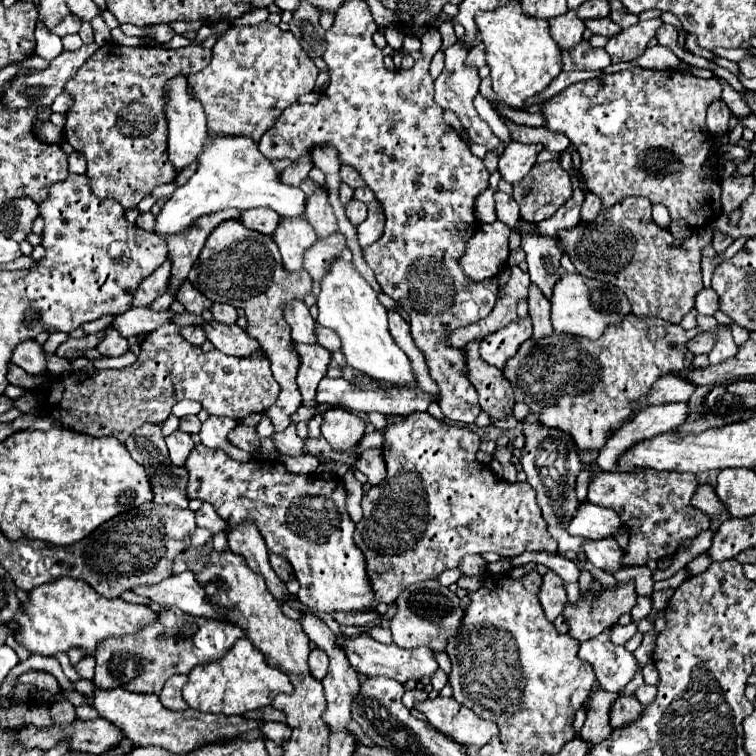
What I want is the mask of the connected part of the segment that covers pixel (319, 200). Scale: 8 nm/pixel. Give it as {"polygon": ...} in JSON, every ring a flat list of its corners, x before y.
{"polygon":[[317,188,307,200,307,220,317,230,319,238,327,238,337,232,337,218,331,204,327,202,327,192]]}

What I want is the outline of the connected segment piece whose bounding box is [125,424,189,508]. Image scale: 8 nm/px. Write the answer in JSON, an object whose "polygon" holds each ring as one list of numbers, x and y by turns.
{"polygon":[[143,424,141,428,135,430,135,434,131,434,125,440,125,446,129,450,129,454,133,456,135,462,139,462,141,466,145,466,155,498,155,504,173,504,179,508,187,508,189,500,185,498,185,468,183,466,173,466,167,458,167,450,163,446,163,436,161,436,161,424]]}

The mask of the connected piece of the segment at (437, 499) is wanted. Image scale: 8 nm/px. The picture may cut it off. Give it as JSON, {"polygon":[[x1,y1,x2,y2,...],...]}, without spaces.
{"polygon":[[415,412,415,414,403,416,399,422,391,422,385,428,385,432,383,432,383,456,385,456,385,462,387,462,387,476,381,484,373,486,363,496,363,500,361,500,363,518,355,526,355,542,361,548,361,552,365,554,365,560,367,560,367,566,369,566,369,578,373,578,373,590,377,594,377,602,385,602,385,604,395,602,395,598,401,594,401,590,405,590,407,586,417,584,417,582,439,578,441,572,445,572,449,568,457,568,461,564,463,556,467,556,467,554,497,552,497,554,503,554,503,556,519,556,519,554,531,552,531,550,549,552,549,554,557,552,557,542,547,532,547,524,541,516,541,508,537,506,533,486,529,482,511,484,511,482,505,482,505,480,501,480,501,484,499,484,495,474,487,466,477,462,477,458,475,458,477,450,479,450,479,436,475,432,471,432,465,426,455,426,455,424,447,424,443,420,437,420,427,412]]}

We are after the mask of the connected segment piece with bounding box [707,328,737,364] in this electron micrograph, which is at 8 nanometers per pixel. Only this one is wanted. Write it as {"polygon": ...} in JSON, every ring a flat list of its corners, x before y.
{"polygon":[[721,328,721,334,717,336,717,346,707,356,709,356,709,364,721,364,737,356,737,344,733,342,731,334,725,334,725,328]]}

